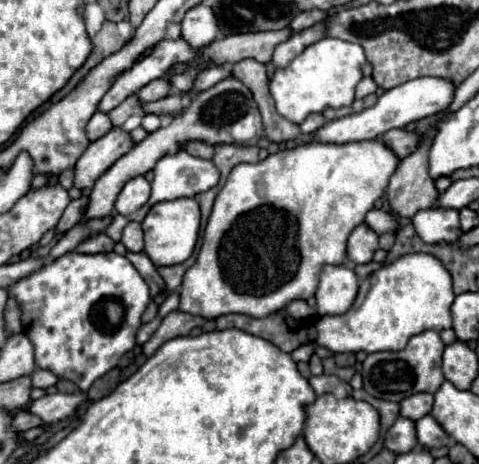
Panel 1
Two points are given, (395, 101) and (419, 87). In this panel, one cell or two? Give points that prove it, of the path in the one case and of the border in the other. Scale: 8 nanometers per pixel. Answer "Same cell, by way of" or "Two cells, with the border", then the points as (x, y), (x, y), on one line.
Same cell, by way of (407, 99)

